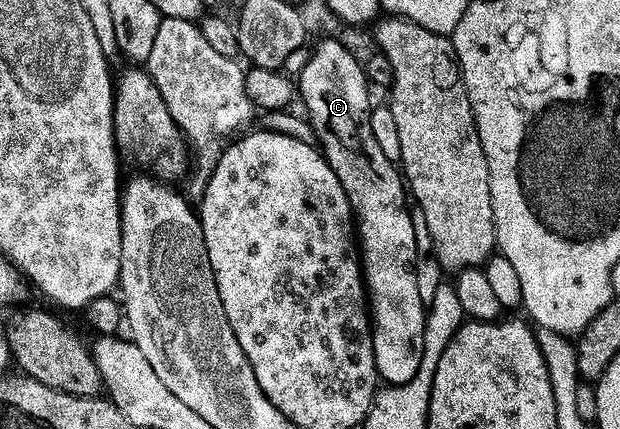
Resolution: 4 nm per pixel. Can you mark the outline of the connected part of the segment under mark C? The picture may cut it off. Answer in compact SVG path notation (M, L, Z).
M338 40L320 41L311 50L306 65L299 70L298 76L296 75L296 92L300 97L300 104L302 100L303 106L306 107L304 116L315 132L315 138L328 166L332 166L336 178L340 178L340 186L344 186L344 194L348 198L350 211L356 221L362 279L366 286L371 313L374 361L379 379L393 386L406 384L414 379L421 362L426 305L420 300L419 291L416 290L414 263L417 260L417 248L411 209L406 206L408 192L395 161L384 158L384 150L380 150L380 146L376 146L376 138L372 138L372 130L368 123L372 107L369 90L371 91L363 61L357 60Z

